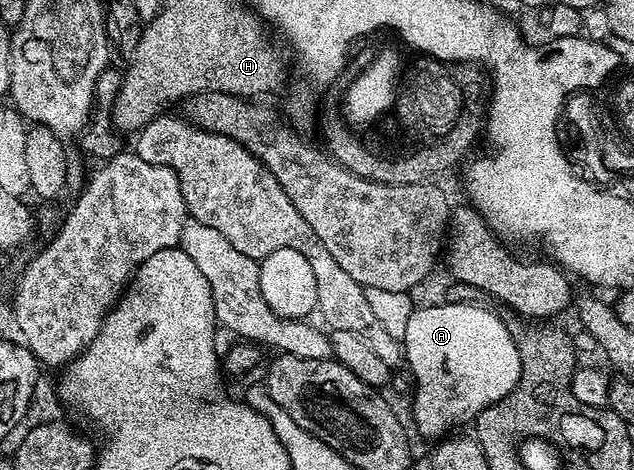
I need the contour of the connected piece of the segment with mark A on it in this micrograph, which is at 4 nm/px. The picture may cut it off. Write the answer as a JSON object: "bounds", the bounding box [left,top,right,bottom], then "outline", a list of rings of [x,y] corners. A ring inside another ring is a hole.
{"bounds":[403,302,521,440],"outline":[[[444,302],[429,304],[426,308],[414,307],[407,322],[407,334],[403,338],[405,364],[413,373],[417,387],[411,398],[413,420],[420,434],[439,440],[451,430],[467,421],[469,423],[483,409],[501,401],[515,390],[521,377],[521,359],[517,343],[509,333],[509,324],[501,321],[493,312],[480,308],[477,302],[451,305]]]}

